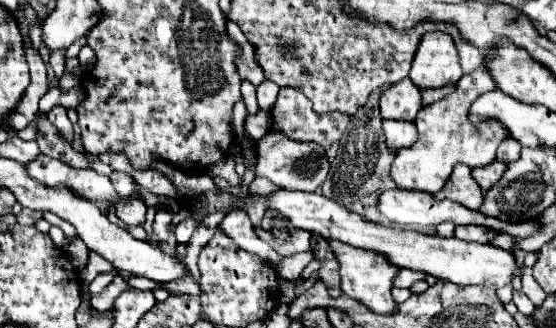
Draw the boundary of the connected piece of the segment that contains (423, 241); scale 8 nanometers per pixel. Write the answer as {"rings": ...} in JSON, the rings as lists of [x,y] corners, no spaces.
{"rings":[[[279,188],[271,196],[267,196],[267,202],[269,202],[269,210],[277,210],[295,228],[309,230],[323,238],[341,240],[361,250],[373,250],[373,252],[385,254],[399,268],[421,270],[425,274],[433,274],[437,278],[443,278],[443,280],[449,280],[461,286],[489,284],[493,288],[503,288],[507,284],[513,284],[513,276],[517,270],[523,270],[523,264],[517,264],[511,250],[503,250],[493,244],[473,244],[473,242],[465,242],[457,238],[423,236],[413,230],[399,230],[399,228],[387,228],[381,224],[373,224],[365,220],[363,216],[353,214],[347,208],[339,206],[335,200],[325,198],[323,194],[289,192],[289,190]]]}

